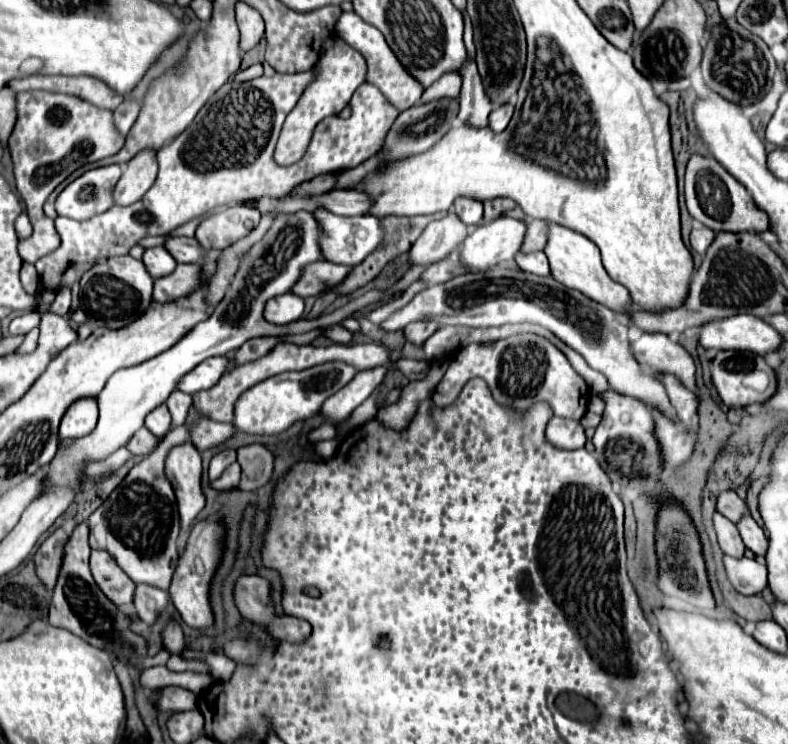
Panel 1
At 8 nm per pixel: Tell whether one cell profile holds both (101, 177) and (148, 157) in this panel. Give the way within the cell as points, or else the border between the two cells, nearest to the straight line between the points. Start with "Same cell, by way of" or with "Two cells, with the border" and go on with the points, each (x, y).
Two cells, with the border (113, 206), (112, 189), (115, 189), (115, 186), (117, 185), (119, 178), (121, 177), (123, 166)

